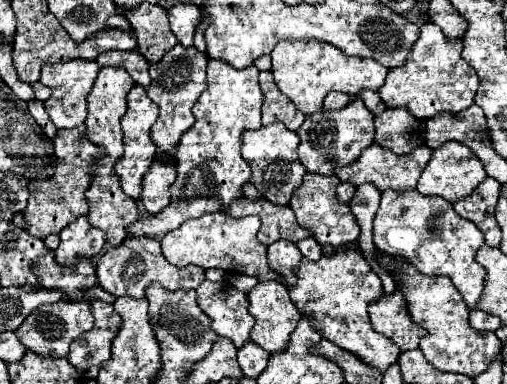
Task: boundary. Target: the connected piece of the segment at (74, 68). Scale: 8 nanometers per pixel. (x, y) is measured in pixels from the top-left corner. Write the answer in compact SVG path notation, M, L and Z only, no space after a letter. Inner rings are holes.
M69 60L69 62L61 62L61 64L45 64L41 68L39 82L53 90L51 96L45 100L45 110L57 128L75 128L85 122L85 118L87 118L85 98L97 78L97 72L99 72L99 66L89 60Z

